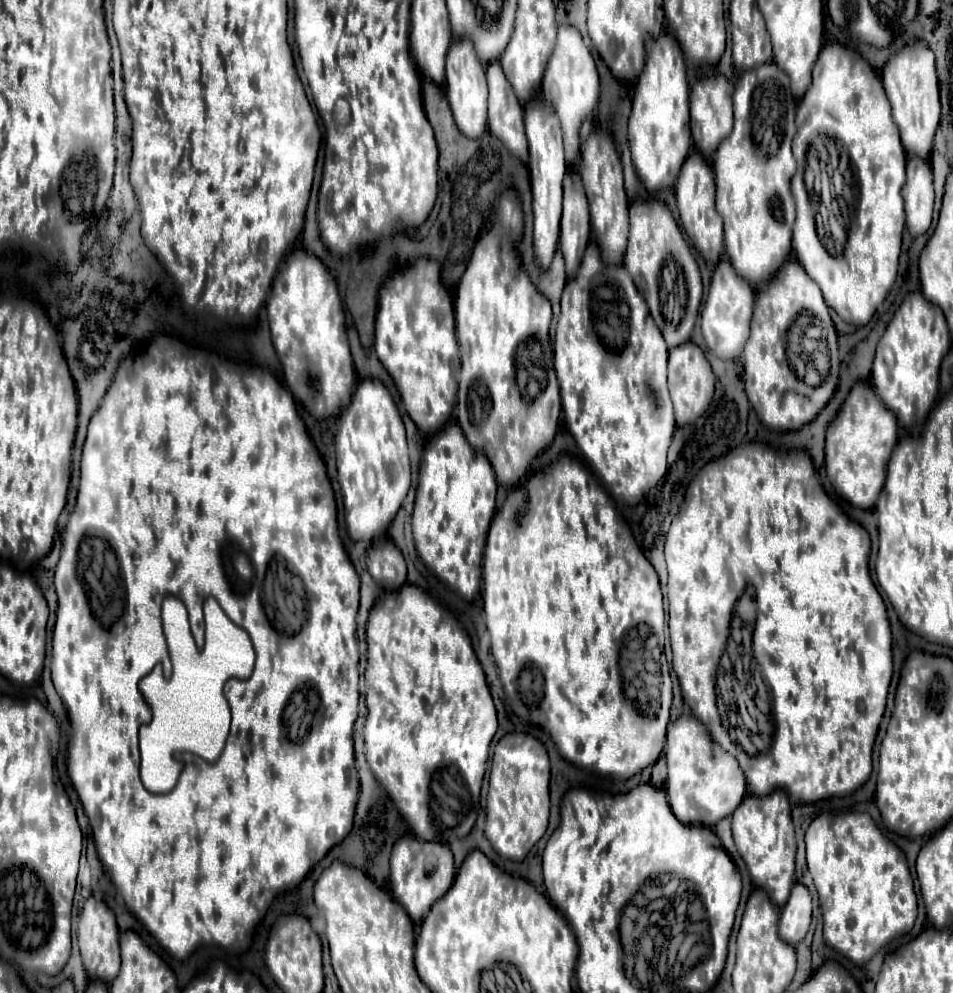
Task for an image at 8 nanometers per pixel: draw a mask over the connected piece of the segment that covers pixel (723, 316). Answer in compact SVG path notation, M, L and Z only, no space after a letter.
M722 258L712 274L710 292L702 310L702 336L706 340L708 350L718 356L720 360L736 360L744 348L744 340L748 340L748 328L752 318L752 304L754 304L754 290L750 284L738 276L728 262Z

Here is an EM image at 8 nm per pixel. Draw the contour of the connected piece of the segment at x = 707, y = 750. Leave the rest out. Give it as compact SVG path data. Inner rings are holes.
M680 716L668 726L664 754L668 762L668 802L682 824L712 828L722 818L730 816L740 800L744 800L746 778L736 758L716 746L704 724L694 716Z

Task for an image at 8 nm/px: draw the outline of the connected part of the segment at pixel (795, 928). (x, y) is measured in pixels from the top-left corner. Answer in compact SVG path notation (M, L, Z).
M796 884L792 888L788 904L780 910L778 934L786 944L796 946L806 936L810 922L812 922L812 896L806 890L806 886Z

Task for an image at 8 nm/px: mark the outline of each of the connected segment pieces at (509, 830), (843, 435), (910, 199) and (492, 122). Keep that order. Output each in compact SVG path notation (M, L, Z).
M506 734L494 750L490 790L486 798L484 836L492 848L508 860L522 862L532 846L544 836L550 816L550 760L546 748L530 734Z
M858 382L826 434L826 474L834 492L860 510L872 510L884 486L886 464L898 442L898 422L868 382Z
M908 156L906 162L906 186L902 188L904 212L906 212L906 232L916 238L930 228L932 206L934 206L934 188L932 188L932 170L930 164Z
M492 62L486 68L488 76L488 128L512 156L516 156L524 166L528 164L528 142L524 134L524 108L508 84L500 62Z

